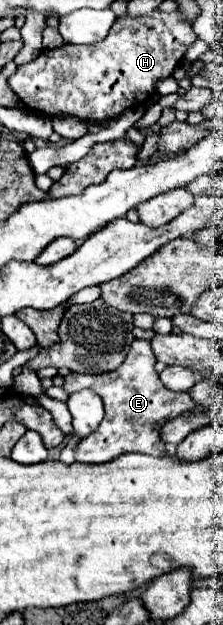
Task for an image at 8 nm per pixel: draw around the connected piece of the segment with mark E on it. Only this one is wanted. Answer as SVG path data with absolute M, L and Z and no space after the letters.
M134 339L126 361L116 371L100 375L70 373L64 377L62 389L66 393L92 389L104 401L106 415L102 423L94 433L76 445L76 461L80 463L106 463L126 451L162 457L166 453L166 445L160 441L160 427L164 421L170 421L172 417L196 407L186 391L170 391L164 387L156 371L156 357L150 349L150 343L142 339Z

